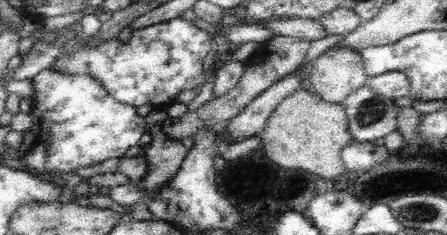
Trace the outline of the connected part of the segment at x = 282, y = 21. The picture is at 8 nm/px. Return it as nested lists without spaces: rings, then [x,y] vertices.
[[[272,18],[268,24],[260,25],[274,35],[318,40],[328,35],[317,21],[304,18]]]

